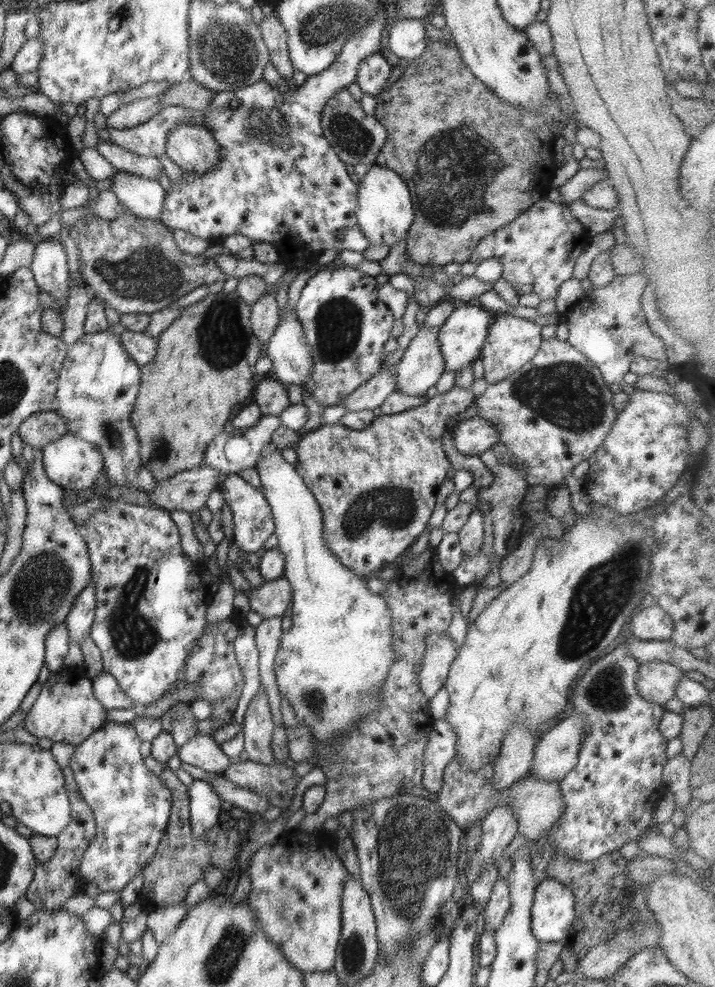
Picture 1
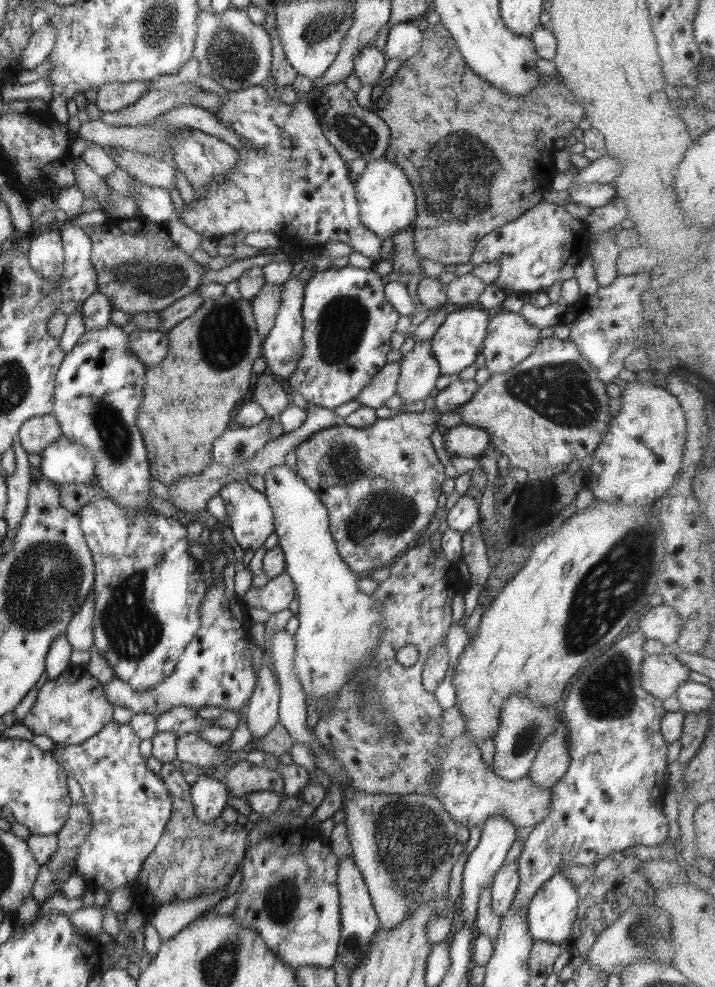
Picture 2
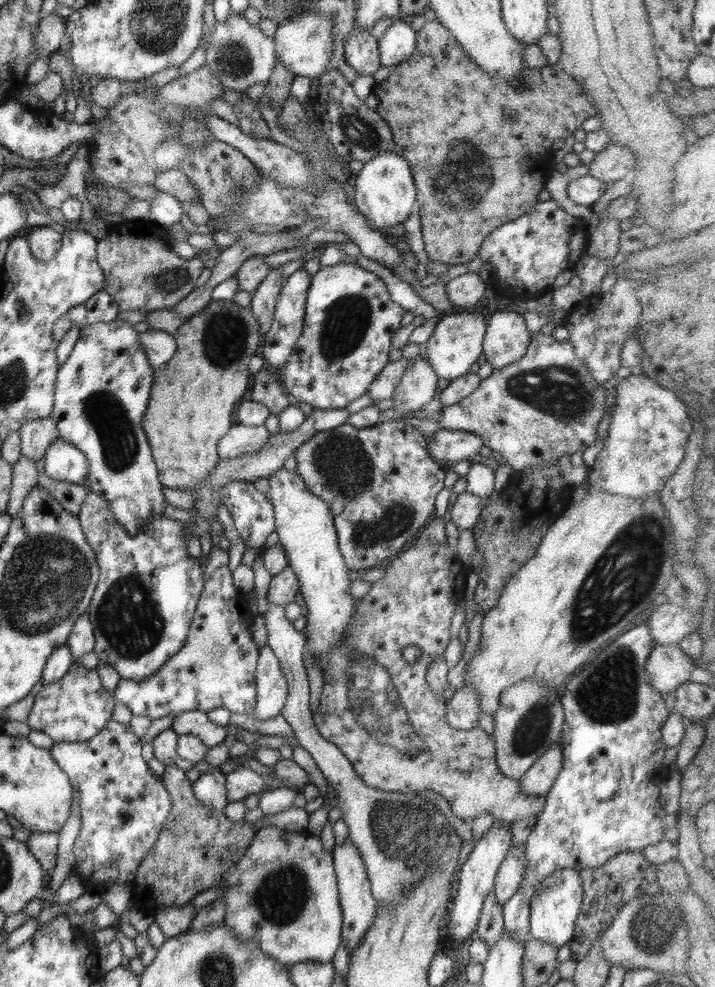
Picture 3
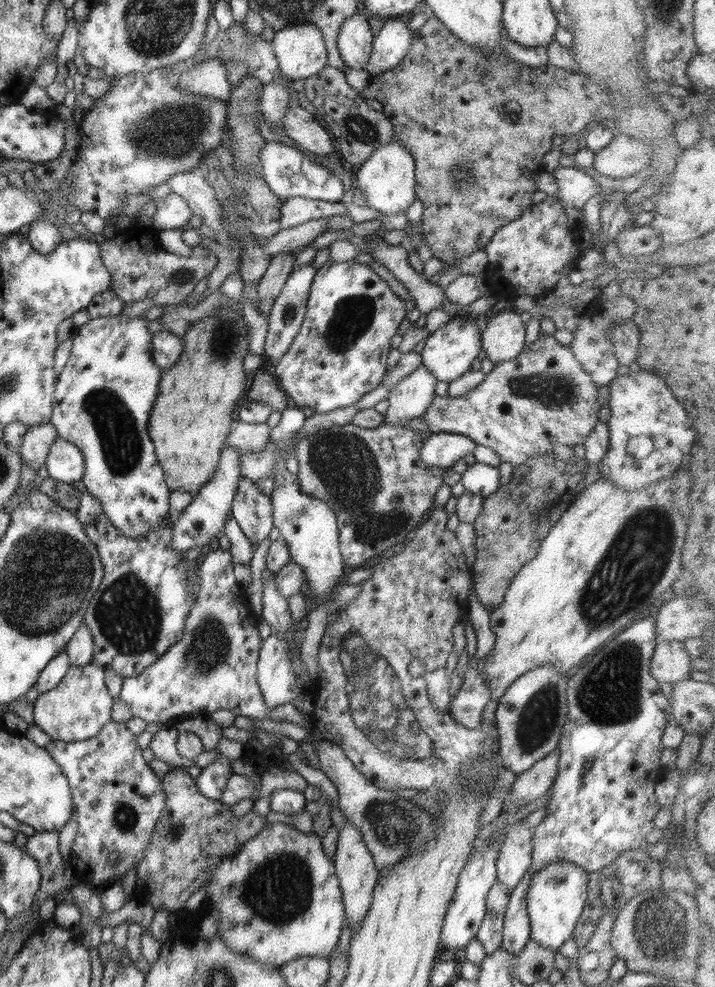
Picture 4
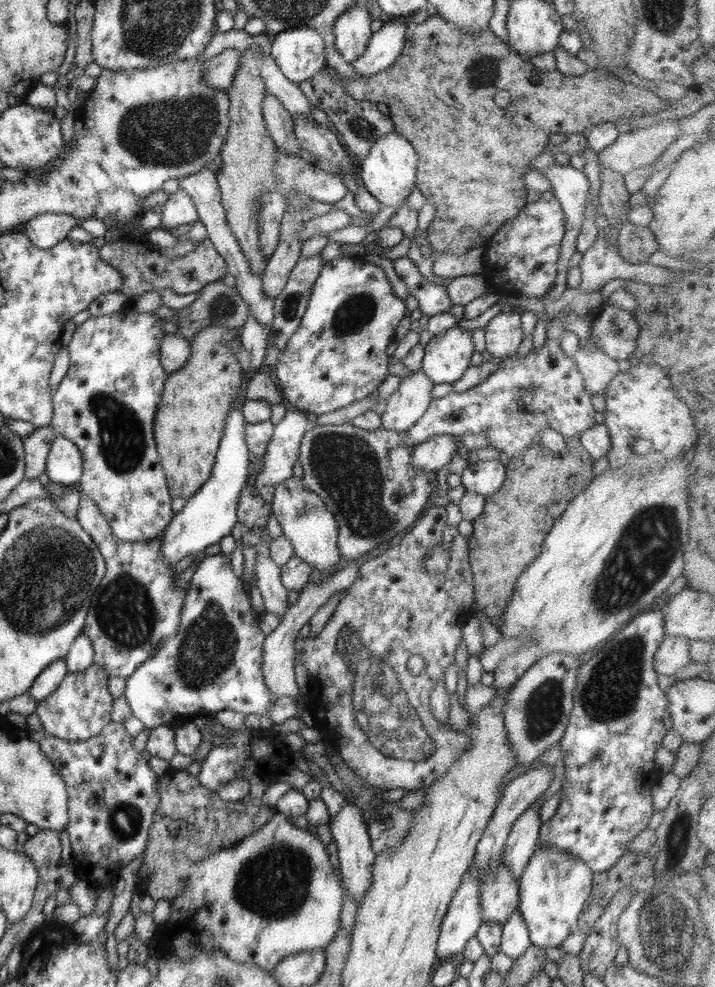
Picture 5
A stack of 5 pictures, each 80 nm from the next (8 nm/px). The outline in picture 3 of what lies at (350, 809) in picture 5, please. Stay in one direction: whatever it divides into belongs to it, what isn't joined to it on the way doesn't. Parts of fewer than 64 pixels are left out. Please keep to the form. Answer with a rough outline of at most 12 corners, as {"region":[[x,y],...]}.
{"region":[[349,837],[333,848],[342,942],[362,943],[379,903]]}

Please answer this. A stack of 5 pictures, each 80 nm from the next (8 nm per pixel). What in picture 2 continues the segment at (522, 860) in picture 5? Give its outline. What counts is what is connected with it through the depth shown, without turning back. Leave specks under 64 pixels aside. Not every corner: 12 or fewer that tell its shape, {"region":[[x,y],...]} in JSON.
{"region":[[517,861],[493,876],[492,908],[504,916],[519,887]]}

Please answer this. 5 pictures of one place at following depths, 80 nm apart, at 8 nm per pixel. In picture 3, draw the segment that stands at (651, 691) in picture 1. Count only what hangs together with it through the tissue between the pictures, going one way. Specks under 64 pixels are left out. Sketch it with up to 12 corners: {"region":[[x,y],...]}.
{"region":[[657,644],[648,655],[647,683],[674,692],[690,678],[692,657]]}

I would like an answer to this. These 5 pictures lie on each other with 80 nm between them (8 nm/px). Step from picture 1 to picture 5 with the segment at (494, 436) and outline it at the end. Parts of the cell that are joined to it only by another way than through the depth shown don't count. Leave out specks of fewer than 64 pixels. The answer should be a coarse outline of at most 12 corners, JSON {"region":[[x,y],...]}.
{"region":[[444,434],[415,446],[410,466],[437,472],[458,461],[460,437]]}

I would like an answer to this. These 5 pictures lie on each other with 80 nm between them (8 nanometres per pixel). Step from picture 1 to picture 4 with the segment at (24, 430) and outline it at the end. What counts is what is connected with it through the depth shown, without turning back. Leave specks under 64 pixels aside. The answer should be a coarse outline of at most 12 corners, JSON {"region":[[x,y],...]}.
{"region":[[51,422],[29,426],[22,461],[38,471],[58,437]]}

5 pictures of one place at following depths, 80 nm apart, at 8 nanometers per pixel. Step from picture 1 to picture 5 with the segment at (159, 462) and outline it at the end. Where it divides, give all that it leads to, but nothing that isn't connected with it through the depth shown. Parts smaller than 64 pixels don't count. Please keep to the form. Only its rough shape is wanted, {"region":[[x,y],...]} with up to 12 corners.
{"region":[[220,323],[166,377],[153,434],[171,497],[210,478],[248,376]]}

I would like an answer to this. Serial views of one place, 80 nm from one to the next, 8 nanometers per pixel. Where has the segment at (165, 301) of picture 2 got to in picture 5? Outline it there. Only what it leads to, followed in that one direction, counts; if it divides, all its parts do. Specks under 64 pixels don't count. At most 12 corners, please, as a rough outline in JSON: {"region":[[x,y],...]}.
{"region":[[123,233],[99,256],[137,298],[165,288],[182,295],[227,273],[210,239],[164,258]]}

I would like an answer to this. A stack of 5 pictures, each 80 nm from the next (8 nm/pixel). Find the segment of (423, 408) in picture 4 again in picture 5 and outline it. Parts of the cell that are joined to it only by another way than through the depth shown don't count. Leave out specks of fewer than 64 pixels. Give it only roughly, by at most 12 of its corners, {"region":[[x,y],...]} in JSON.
{"region":[[406,375],[387,398],[382,427],[406,432],[432,402],[432,379]]}

